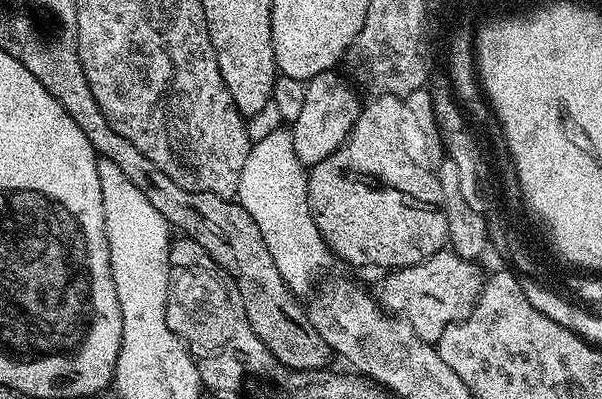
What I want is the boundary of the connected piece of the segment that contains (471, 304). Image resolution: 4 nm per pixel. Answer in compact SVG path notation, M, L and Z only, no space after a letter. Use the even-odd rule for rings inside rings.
M451 249L440 250L419 264L393 268L375 289L382 310L407 320L425 342L436 344L451 324L467 320L481 295L483 273L471 258L459 256Z

